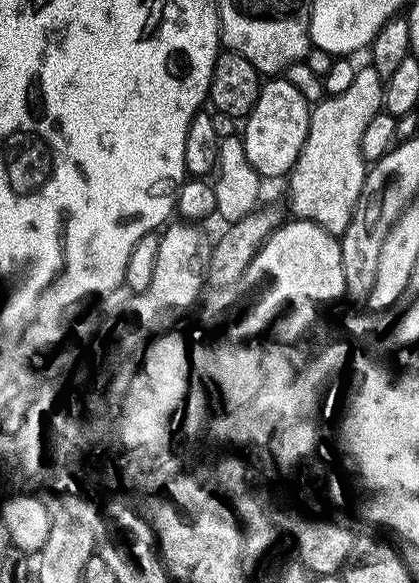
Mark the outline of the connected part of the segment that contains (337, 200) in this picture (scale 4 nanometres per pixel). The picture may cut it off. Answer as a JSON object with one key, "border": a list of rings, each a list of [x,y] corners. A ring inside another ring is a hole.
{"border":[[[366,65],[366,68],[364,68],[363,71],[360,72],[359,75],[356,76],[355,79],[352,80],[351,83],[347,85],[346,91],[340,92],[339,95],[334,95],[334,96],[333,95],[334,94],[331,94],[329,97],[323,99],[321,103],[317,104],[317,106],[315,106],[313,108],[313,110],[311,110],[311,113],[310,113],[310,130],[311,130],[311,132],[313,132],[313,134],[311,134],[310,139],[308,141],[304,141],[304,149],[300,153],[298,160],[296,161],[294,167],[290,170],[290,173],[288,176],[288,184],[290,183],[290,205],[288,204],[288,211],[289,211],[289,214],[291,216],[293,216],[293,218],[295,220],[301,221],[303,223],[315,223],[316,225],[320,225],[323,229],[325,229],[325,231],[330,232],[331,235],[333,235],[335,237],[340,237],[348,229],[348,225],[350,224],[350,222],[352,221],[352,217],[354,216],[354,210],[355,210],[355,208],[358,207],[357,196],[351,195],[351,197],[344,197],[344,189],[345,189],[345,187],[348,187],[351,185],[352,180],[354,180],[356,177],[356,174],[358,174],[358,173],[359,173],[359,175],[361,174],[362,168],[360,169],[360,165],[362,166],[364,160],[362,158],[362,148],[361,148],[361,146],[358,146],[358,145],[360,145],[362,143],[362,141],[364,139],[364,132],[365,132],[365,130],[368,129],[368,125],[369,125],[369,123],[371,123],[372,117],[376,117],[383,110],[383,107],[384,107],[384,80],[382,80],[382,78],[380,77],[380,73],[376,73],[376,69],[374,68],[374,66]],[[342,131],[354,131],[354,143],[358,144],[358,145],[354,145],[354,148],[352,148],[351,151],[346,151],[346,135]]]}

